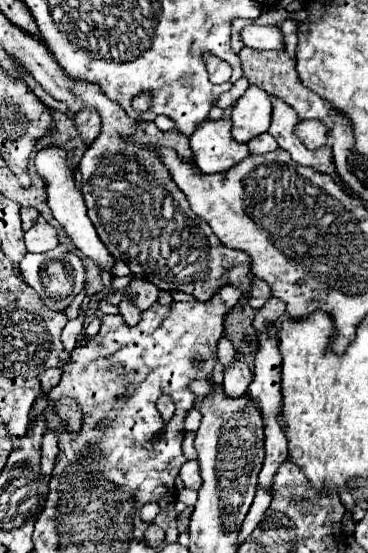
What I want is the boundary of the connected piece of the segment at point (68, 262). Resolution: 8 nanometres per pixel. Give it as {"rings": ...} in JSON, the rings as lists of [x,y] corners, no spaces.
{"rings":[[[57,245],[55,249],[51,249],[47,253],[39,253],[39,255],[27,253],[23,257],[19,269],[25,277],[25,283],[29,287],[33,287],[39,293],[39,297],[43,299],[43,303],[53,311],[63,311],[85,285],[83,263],[67,245]]]}

